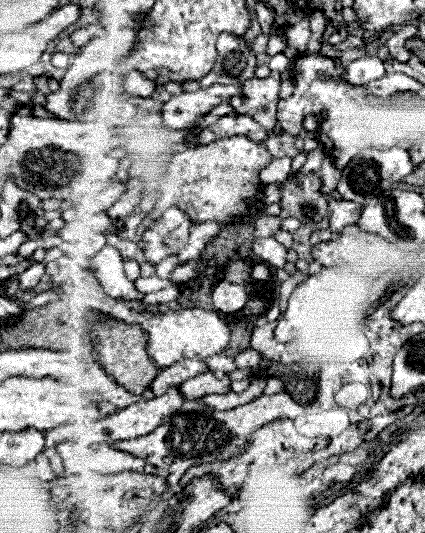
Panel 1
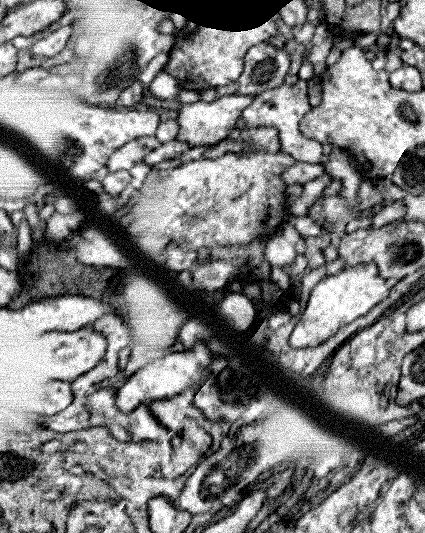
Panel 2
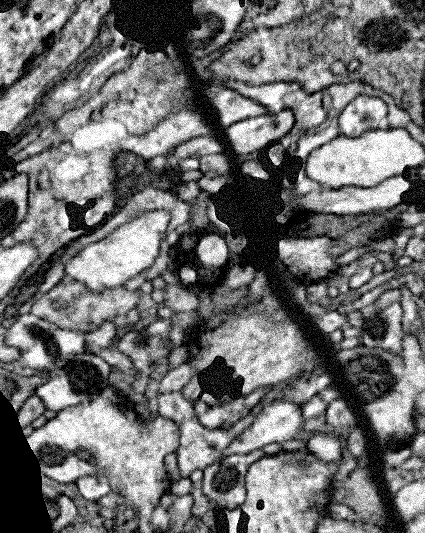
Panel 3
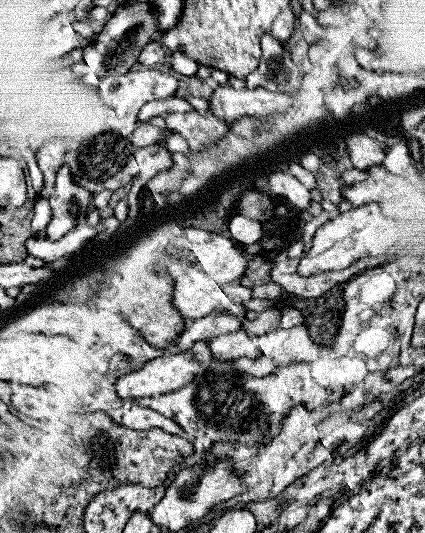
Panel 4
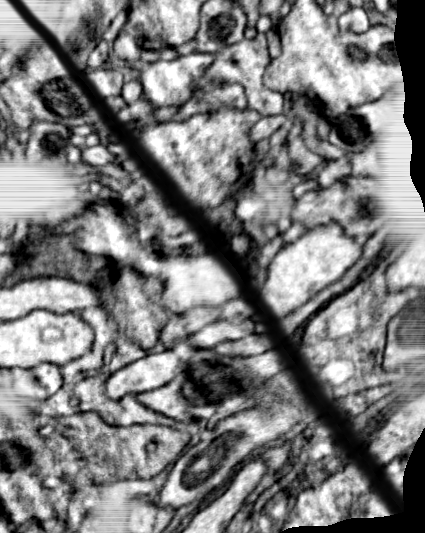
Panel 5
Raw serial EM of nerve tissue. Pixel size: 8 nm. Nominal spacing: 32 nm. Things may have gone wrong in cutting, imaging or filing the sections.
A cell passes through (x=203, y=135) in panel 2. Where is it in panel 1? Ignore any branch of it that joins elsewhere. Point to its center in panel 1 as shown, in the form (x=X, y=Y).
(x=185, y=110)

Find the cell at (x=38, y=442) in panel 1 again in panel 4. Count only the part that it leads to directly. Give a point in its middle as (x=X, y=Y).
(x=36, y=402)

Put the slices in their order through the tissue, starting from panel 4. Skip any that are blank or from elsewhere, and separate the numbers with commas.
4, 1, 3, 5, 2

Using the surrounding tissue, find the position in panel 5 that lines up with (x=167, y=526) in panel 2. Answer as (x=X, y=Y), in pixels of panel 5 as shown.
(x=147, y=524)

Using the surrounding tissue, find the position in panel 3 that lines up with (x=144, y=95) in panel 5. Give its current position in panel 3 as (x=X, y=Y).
(x=301, y=406)

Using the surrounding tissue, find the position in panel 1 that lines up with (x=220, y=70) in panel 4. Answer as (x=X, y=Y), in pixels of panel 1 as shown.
(x=176, y=82)

